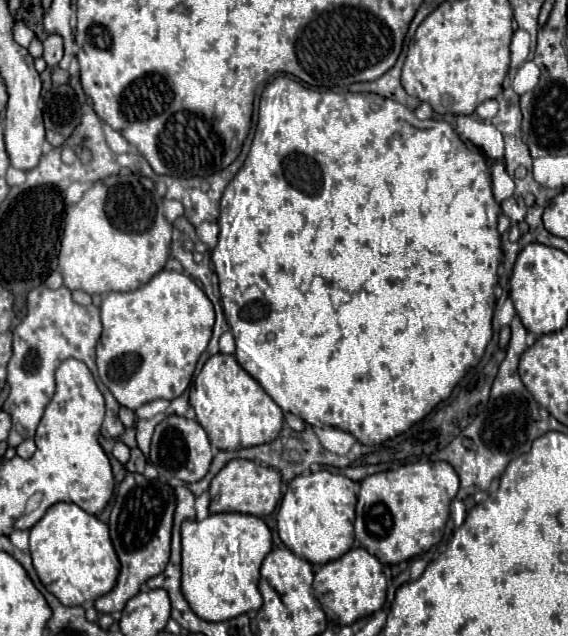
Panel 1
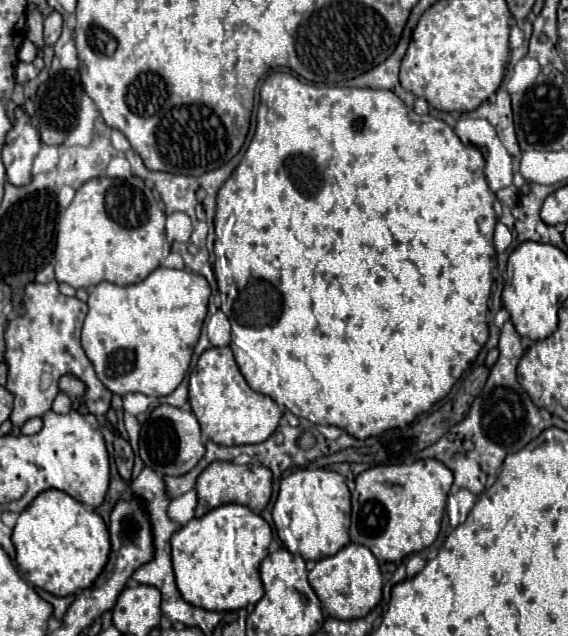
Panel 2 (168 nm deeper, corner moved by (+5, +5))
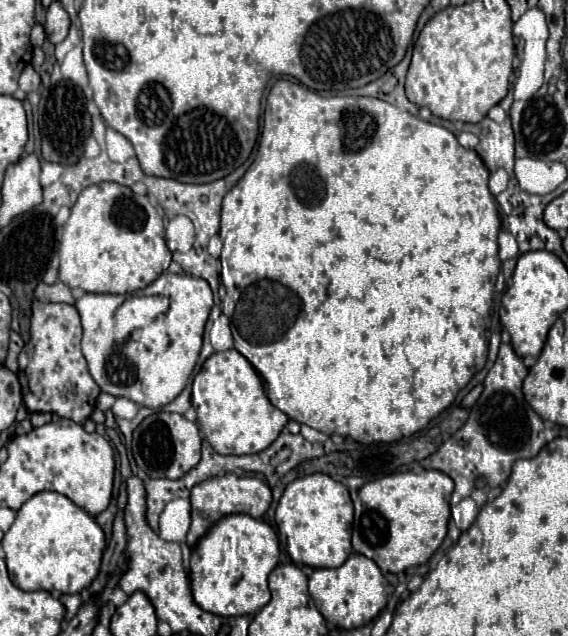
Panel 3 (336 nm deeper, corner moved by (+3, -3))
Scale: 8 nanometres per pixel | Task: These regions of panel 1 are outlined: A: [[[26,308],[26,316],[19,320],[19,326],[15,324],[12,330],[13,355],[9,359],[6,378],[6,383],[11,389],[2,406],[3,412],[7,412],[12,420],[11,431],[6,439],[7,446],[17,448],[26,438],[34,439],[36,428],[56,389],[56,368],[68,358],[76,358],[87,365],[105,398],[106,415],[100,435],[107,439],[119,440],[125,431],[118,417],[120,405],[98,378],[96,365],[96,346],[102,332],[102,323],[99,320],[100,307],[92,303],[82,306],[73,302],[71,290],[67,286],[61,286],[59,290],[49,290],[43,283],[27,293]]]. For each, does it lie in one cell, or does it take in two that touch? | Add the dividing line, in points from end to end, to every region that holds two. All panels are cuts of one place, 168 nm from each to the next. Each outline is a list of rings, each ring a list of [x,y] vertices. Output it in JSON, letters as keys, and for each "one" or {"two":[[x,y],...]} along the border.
{"A":"one"}

